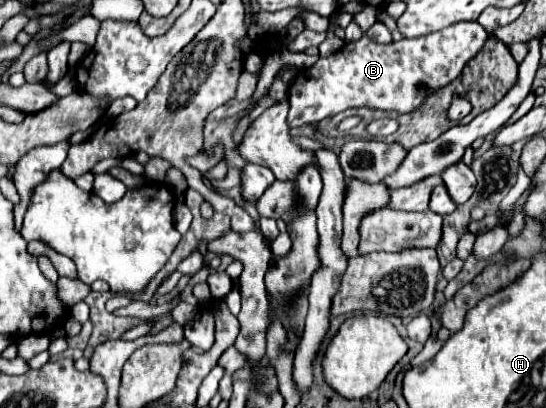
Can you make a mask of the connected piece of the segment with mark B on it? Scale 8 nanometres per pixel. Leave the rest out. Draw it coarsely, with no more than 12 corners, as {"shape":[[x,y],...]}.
{"shape":[[487,31],[365,35],[297,71],[289,127],[349,107],[409,113],[451,83]]}

